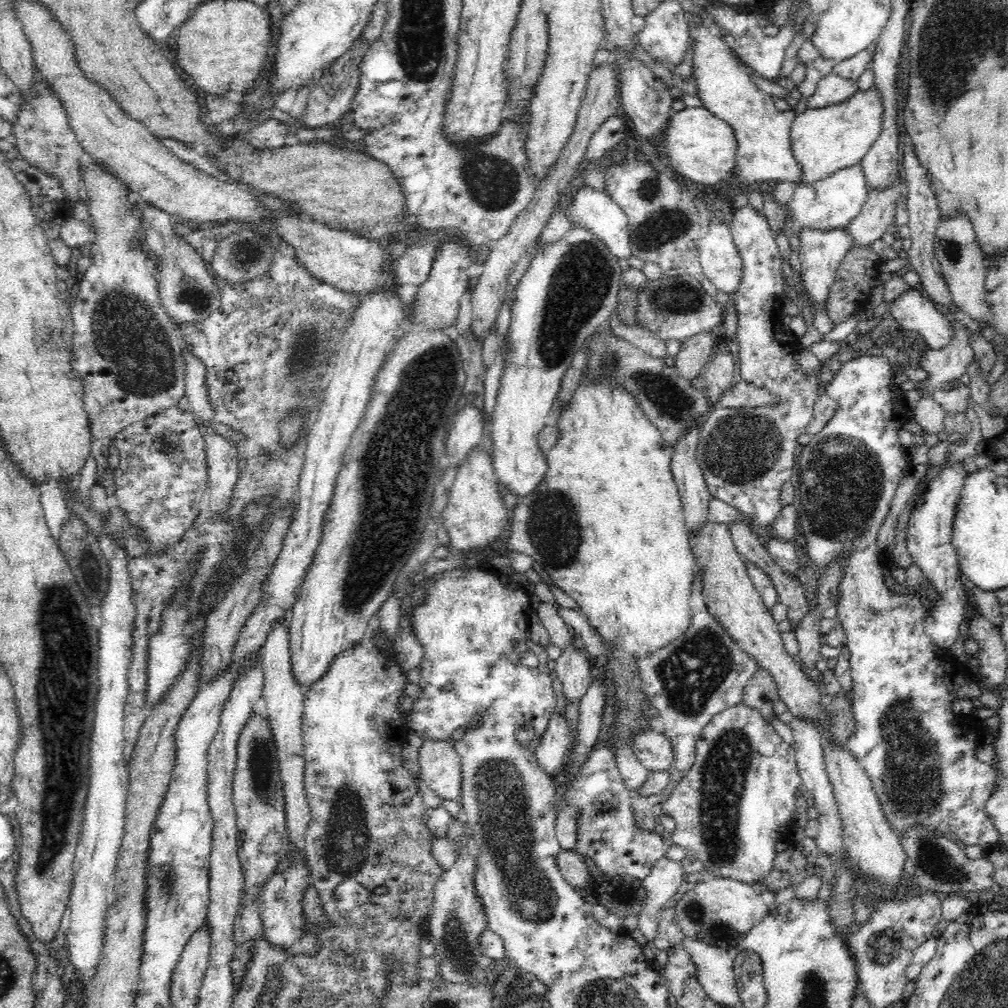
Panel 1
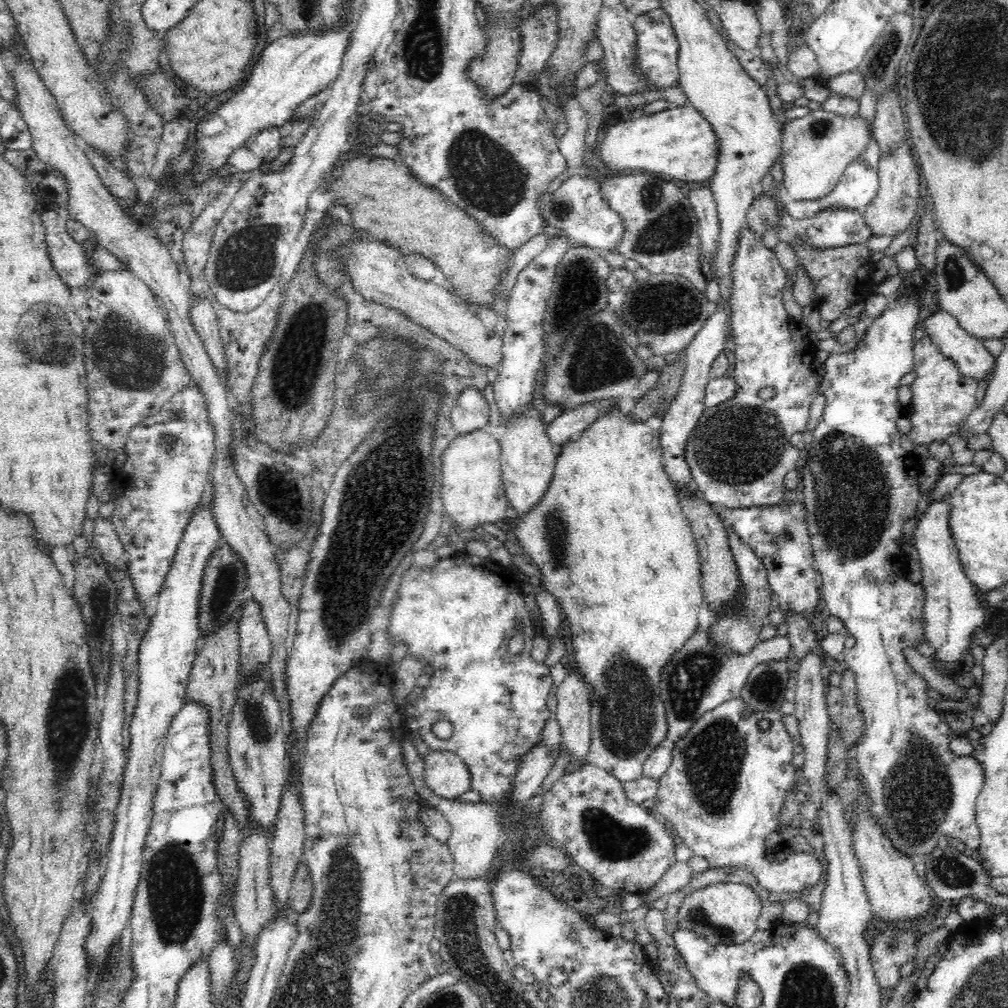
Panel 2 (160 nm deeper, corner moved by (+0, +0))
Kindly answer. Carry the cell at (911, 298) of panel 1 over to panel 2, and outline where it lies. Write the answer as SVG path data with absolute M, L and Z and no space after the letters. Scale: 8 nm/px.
M938 311L924 320L925 336L932 339L944 356L958 364L966 379L982 382L994 373L997 358L983 346L983 342L969 336L948 312Z

